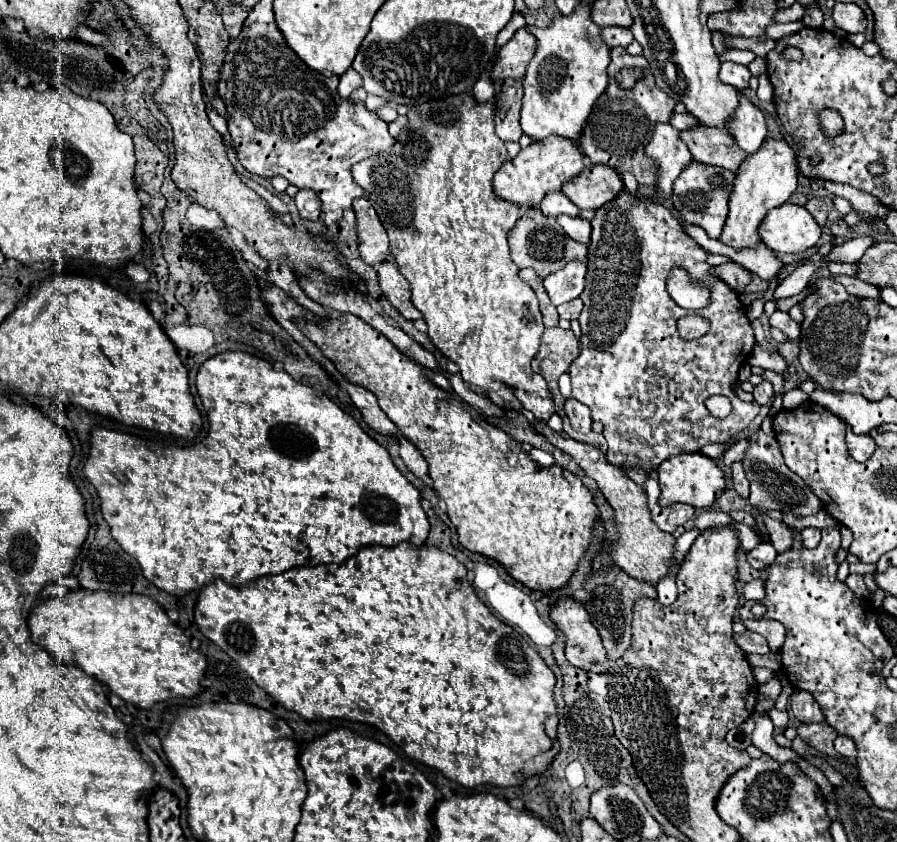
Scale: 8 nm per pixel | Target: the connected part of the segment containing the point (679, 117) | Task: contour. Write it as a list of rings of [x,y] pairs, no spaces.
[[[674,114],[670,124],[676,128],[676,130],[690,130],[690,128],[696,128],[696,126],[702,126],[692,114]]]

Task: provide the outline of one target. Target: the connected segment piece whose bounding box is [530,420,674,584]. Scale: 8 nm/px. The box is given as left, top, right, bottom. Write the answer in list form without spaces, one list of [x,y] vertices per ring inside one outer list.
[[[534,420],[530,422],[532,428],[546,436],[556,448],[560,448],[562,452],[570,454],[576,464],[590,476],[596,480],[600,492],[604,494],[606,502],[614,508],[614,522],[618,528],[618,540],[612,542],[610,546],[610,556],[614,560],[616,566],[620,566],[624,572],[628,572],[632,578],[638,580],[648,580],[652,584],[656,584],[672,566],[672,552],[674,552],[674,536],[662,532],[650,518],[650,510],[648,510],[648,500],[646,500],[646,492],[644,488],[640,488],[636,482],[632,482],[626,472],[614,464],[610,464],[606,460],[606,456],[590,444],[584,442],[576,442],[556,430],[552,430],[546,422],[542,420]]]

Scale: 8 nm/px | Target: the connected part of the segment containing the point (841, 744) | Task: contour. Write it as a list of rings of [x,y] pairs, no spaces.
[[[838,736],[834,742],[834,748],[838,754],[842,754],[846,758],[856,758],[856,744],[846,736]]]

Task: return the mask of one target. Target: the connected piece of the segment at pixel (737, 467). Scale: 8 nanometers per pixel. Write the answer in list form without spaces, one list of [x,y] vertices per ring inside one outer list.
[[[740,462],[732,464],[732,486],[742,498],[748,498],[748,480],[744,476],[744,470],[742,470]]]

